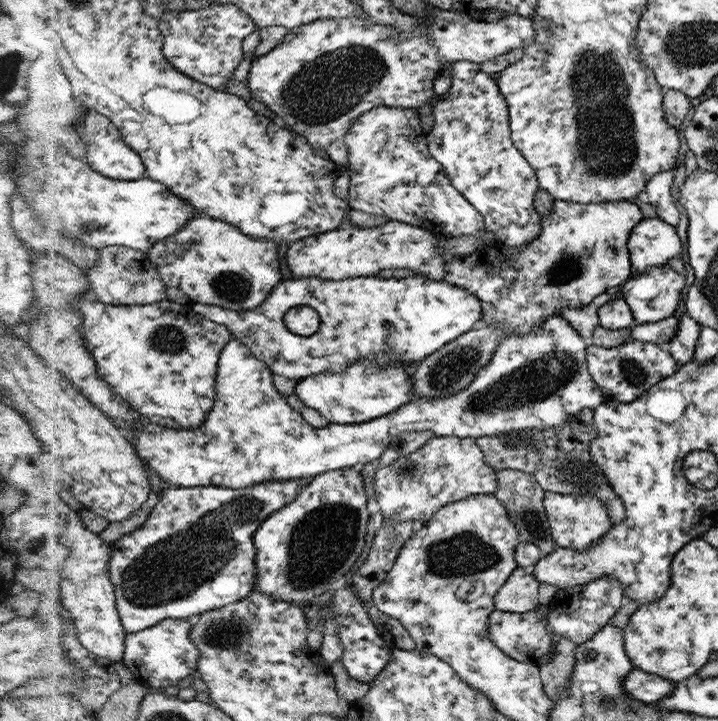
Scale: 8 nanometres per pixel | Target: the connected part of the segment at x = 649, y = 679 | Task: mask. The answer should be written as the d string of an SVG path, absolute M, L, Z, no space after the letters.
M634 669L628 678L624 678L624 691L634 700L653 704L656 701L669 697L676 690L676 683L663 677Z

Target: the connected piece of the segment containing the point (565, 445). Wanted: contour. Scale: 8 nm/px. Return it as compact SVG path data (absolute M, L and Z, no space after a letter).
M572 416L559 428L525 428L518 432L478 437L475 441L485 456L483 460L497 470L510 468L527 472L534 476L545 491L560 494L586 492L594 495L605 504L613 523L622 522L627 516L622 499L612 490L611 483L592 460L591 440L596 438L596 435L594 424L581 421L578 416Z

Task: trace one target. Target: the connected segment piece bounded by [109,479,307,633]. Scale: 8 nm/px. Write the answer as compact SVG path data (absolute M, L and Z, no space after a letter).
M301 479L285 480L285 481L266 481L254 486L249 486L243 489L233 489L223 486L201 486L201 487L180 487L166 489L161 492L161 498L156 501L154 510L148 519L148 522L136 532L128 534L123 540L117 540L112 547L112 562L109 566L111 578L116 587L118 597L118 608L128 633L142 632L148 628L159 625L167 619L194 619L200 615L206 614L212 610L220 610L228 605L235 604L240 600L244 600L251 596L257 588L258 567L257 556L258 549L255 543L255 534L259 532L259 528L270 518L274 513L278 513L280 509L292 504L296 497L301 492L301 489L306 485L307 481Z

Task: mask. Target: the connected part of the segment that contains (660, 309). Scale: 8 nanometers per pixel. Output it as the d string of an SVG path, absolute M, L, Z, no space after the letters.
M666 265L653 266L646 272L633 275L632 280L629 280L626 285L621 286L622 299L634 312L635 323L658 322L664 318L674 316L680 300L682 300L682 288L684 277L678 272Z

